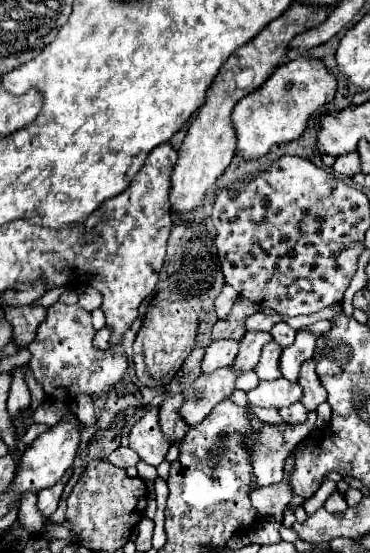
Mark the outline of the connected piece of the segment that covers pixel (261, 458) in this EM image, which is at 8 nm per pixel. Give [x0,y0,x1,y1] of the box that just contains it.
[250,412,317,486]

